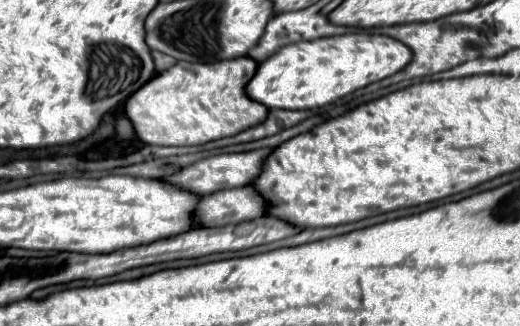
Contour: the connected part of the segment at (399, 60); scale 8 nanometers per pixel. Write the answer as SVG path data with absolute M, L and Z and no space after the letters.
M356 32L332 38L296 42L260 62L248 84L248 94L268 108L310 110L326 106L368 84L400 72L412 60L410 48L384 34Z

